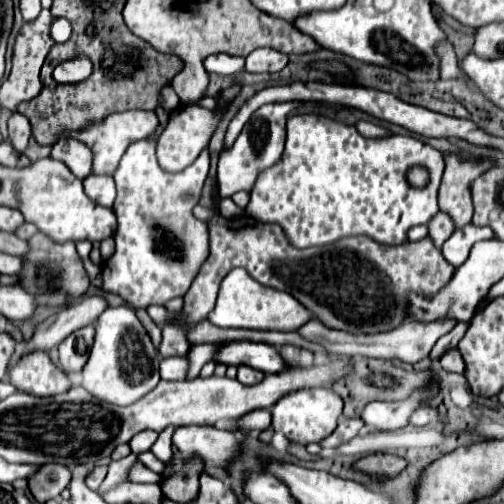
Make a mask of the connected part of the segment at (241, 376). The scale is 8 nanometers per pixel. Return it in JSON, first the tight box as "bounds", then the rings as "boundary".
{"bounds":[237,365,265,385],"boundary":[[[241,365],[239,371],[237,371],[237,381],[243,383],[243,385],[255,385],[255,383],[263,381],[263,377],[265,377],[265,373],[261,373],[257,369],[251,369],[247,365]]]}

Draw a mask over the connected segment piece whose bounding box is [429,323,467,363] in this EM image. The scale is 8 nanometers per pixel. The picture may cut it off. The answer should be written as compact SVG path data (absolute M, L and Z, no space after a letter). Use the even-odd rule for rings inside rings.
M457 323L457 325L455 325L455 329L453 329L451 333L443 335L443 337L441 337L441 339L435 343L435 347L433 347L431 355L429 355L429 357L431 357L431 361L433 361L433 363L439 363L441 355L443 355L447 349L457 347L457 343L459 343L459 339L463 337L465 329L467 329L467 323Z

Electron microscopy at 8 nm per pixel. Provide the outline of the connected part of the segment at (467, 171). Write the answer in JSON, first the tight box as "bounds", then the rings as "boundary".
{"bounds":[437,155,493,227],"boundary":[[[455,155],[445,157],[445,173],[437,199],[439,199],[439,209],[449,213],[457,227],[471,223],[473,217],[473,203],[469,191],[471,181],[491,167],[493,167],[491,161],[469,163],[469,161],[461,161]]]}

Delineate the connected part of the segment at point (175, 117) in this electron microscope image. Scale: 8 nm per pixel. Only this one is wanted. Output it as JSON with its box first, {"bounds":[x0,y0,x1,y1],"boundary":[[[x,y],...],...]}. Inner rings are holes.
{"bounds":[157,105,222,173],"boundary":[[[189,105],[182,108],[181,111],[173,111],[167,129],[161,133],[157,141],[157,161],[161,169],[167,173],[177,173],[189,167],[193,159],[198,157],[202,151],[202,141],[210,141],[222,117],[198,105]]]}

